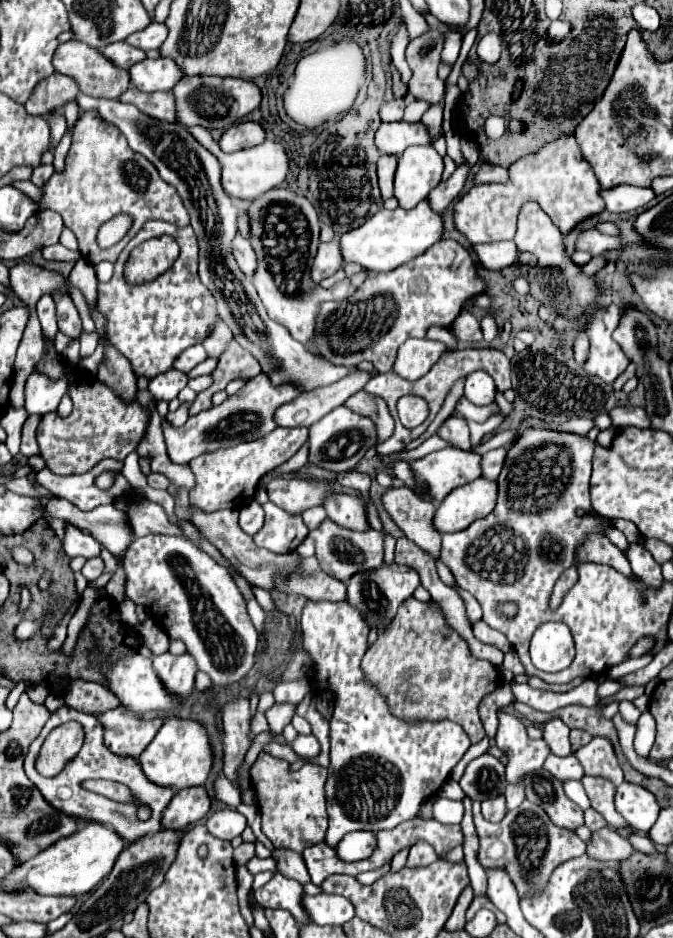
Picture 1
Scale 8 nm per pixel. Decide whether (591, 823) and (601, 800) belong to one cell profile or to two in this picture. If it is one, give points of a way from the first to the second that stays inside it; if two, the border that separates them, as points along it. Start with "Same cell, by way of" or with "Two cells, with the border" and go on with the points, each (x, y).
Two cells, with the border (591, 806), (596, 811), (598, 811), (600, 815), (603, 815), (604, 819), (606, 819), (606, 821), (609, 824)

